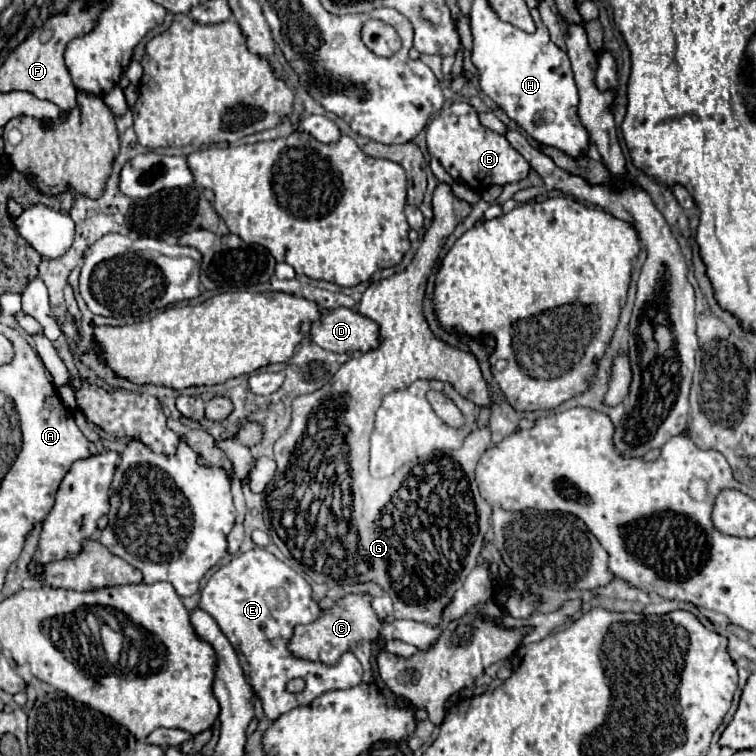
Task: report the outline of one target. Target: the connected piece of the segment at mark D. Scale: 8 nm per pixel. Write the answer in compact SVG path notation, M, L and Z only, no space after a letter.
M334 308L312 324L310 338L330 352L368 352L378 346L378 326L350 308Z

